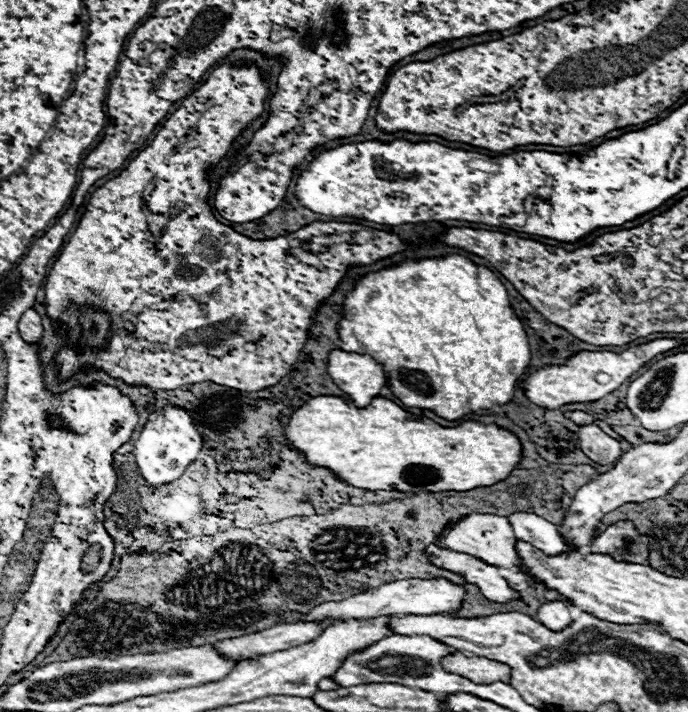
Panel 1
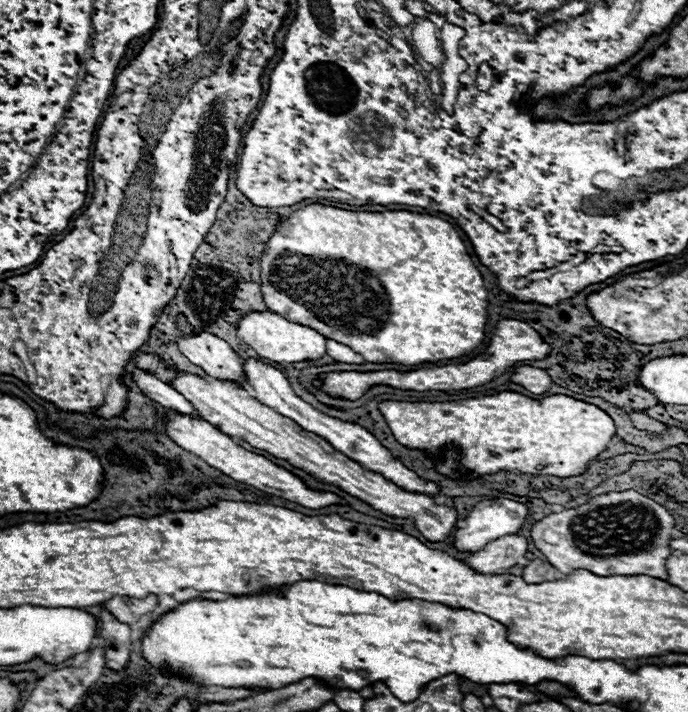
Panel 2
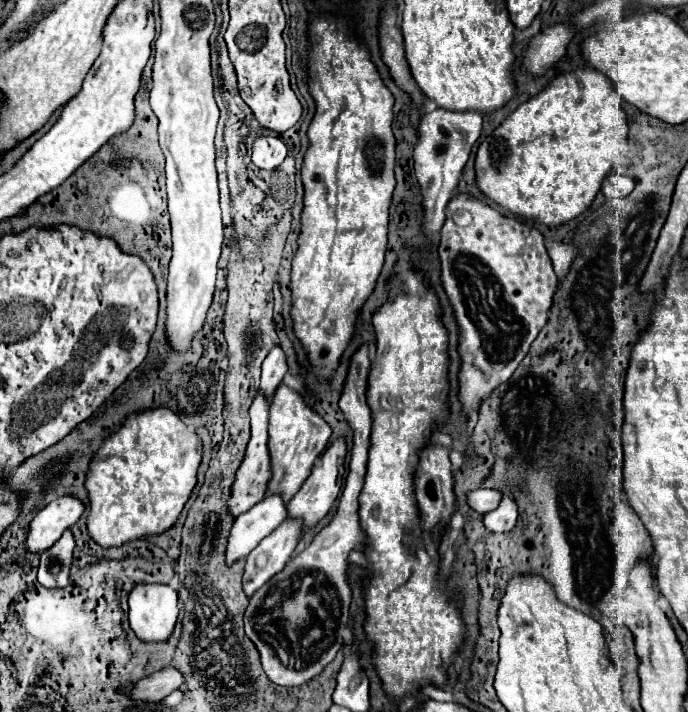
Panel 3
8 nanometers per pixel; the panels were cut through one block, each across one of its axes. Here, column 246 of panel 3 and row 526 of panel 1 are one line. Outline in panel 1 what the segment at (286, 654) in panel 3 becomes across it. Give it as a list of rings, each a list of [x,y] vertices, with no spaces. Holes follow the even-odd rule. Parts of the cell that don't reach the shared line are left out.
[[[630,520],[610,524],[600,536],[592,538],[590,552],[610,554],[618,562],[632,562],[650,566],[650,538],[640,534]]]

